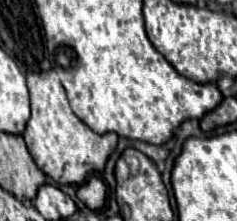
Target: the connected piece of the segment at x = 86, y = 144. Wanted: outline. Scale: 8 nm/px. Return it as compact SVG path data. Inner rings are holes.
M54 69L42 73L28 73L26 83L30 89L32 115L26 123L22 137L32 159L56 183L82 185L90 173L104 169L106 159L116 147L118 135L116 133L98 135L72 113L64 87L60 85L60 79Z

